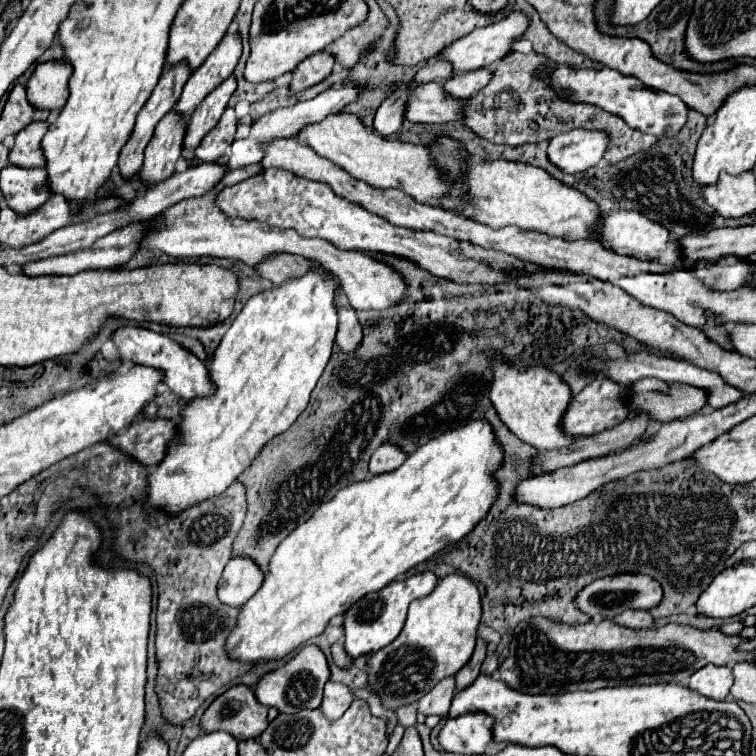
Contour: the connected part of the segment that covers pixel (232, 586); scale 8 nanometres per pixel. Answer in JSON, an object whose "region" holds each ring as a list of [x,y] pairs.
{"region":[[[233,557],[219,581],[219,599],[225,605],[245,605],[263,585],[265,575],[253,557]]]}

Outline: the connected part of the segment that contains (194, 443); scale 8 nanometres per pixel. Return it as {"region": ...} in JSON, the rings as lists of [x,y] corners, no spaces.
{"region":[[[317,261],[309,263],[311,267],[305,275],[291,277],[277,287],[253,295],[235,317],[233,325],[223,335],[209,369],[217,391],[209,397],[187,403],[183,409],[175,441],[171,443],[165,459],[153,469],[153,473],[149,473],[149,501],[145,501],[145,505],[179,513],[197,501],[223,493],[241,475],[243,461],[255,459],[269,439],[289,429],[303,413],[315,383],[331,357],[339,325],[335,293],[341,287],[333,273],[323,269]]]}

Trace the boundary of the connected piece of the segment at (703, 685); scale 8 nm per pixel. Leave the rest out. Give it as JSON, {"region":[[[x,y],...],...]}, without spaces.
{"region":[[[705,665],[699,671],[695,671],[689,679],[689,689],[697,691],[699,695],[705,695],[709,699],[725,699],[729,695],[729,689],[733,685],[731,667],[717,667],[717,665]]]}

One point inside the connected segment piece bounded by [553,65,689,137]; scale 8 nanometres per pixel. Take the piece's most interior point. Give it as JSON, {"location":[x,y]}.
{"location":[655,112]}

